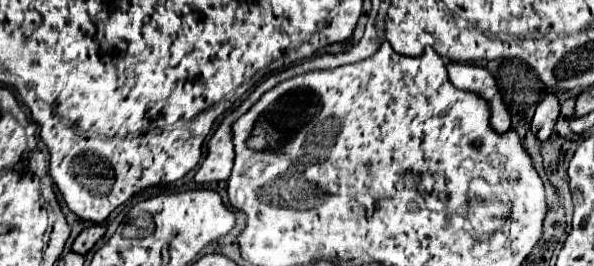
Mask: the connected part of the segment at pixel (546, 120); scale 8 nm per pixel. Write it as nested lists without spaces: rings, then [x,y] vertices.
[[[547,94],[539,104],[537,104],[537,110],[535,110],[535,116],[533,116],[533,122],[531,122],[531,130],[533,134],[545,142],[551,132],[553,132],[553,126],[559,118],[559,100],[555,94]]]

